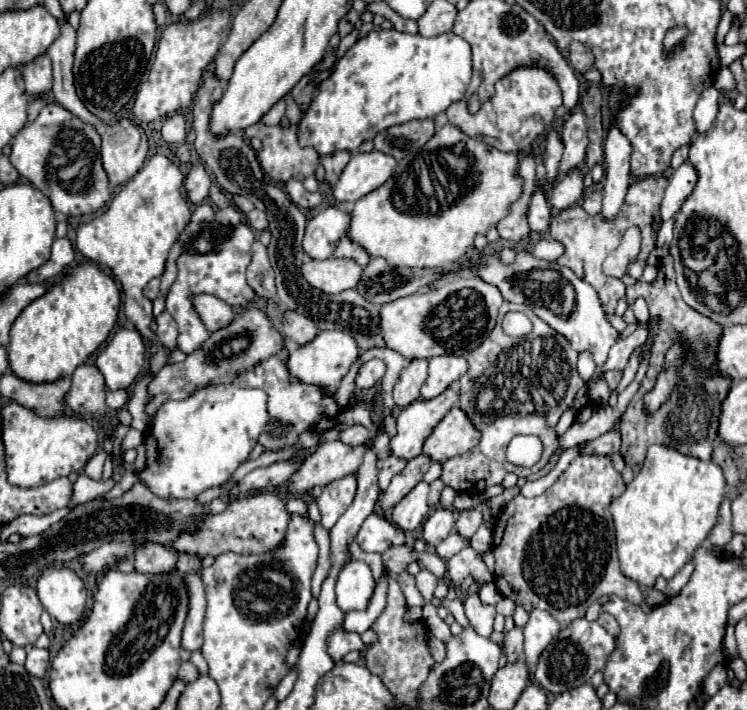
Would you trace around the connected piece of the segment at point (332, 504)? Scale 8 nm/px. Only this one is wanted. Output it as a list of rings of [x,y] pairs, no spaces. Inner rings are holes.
[[[354,476],[340,478],[340,480],[334,480],[328,486],[324,486],[322,496],[318,498],[318,506],[322,512],[322,526],[326,530],[330,530],[336,524],[336,520],[346,512],[346,508],[354,500],[354,494],[356,494]]]

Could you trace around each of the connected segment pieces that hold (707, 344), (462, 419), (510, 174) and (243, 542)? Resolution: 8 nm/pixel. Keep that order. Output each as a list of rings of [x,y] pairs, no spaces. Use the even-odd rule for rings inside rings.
[[[664,258],[658,264],[658,278],[654,284],[646,282],[636,282],[634,286],[626,288],[626,298],[628,304],[632,304],[638,296],[642,296],[648,302],[650,308],[650,322],[654,316],[660,318],[660,322],[652,322],[652,352],[650,352],[650,368],[646,372],[646,378],[634,396],[634,400],[628,404],[622,422],[620,422],[620,434],[622,434],[622,458],[626,464],[634,470],[634,474],[640,472],[642,462],[646,458],[646,450],[650,444],[662,444],[670,446],[686,456],[694,456],[700,460],[710,460],[712,454],[712,444],[716,440],[716,424],[720,416],[720,400],[728,394],[730,380],[724,380],[714,374],[714,350],[716,350],[716,340],[720,336],[720,324],[712,322],[710,318],[698,314],[692,310],[680,296],[680,290],[674,280],[674,268],[672,268],[672,258]],[[674,332],[682,332],[684,342],[690,350],[688,360],[684,362],[684,368],[680,372],[680,382],[668,404],[664,404],[660,410],[654,414],[644,414],[642,410],[642,396],[652,384],[656,382],[656,376],[660,372],[660,366],[664,362],[664,352],[672,344]]]
[[[454,406],[426,438],[422,454],[426,454],[432,462],[444,464],[450,458],[462,456],[472,450],[478,440],[480,432],[476,432],[468,416],[464,416],[464,412]]]
[[[446,124],[422,146],[420,156],[400,160],[396,166],[396,176],[354,204],[346,234],[370,256],[380,256],[392,266],[444,268],[464,256],[476,234],[486,234],[490,226],[496,226],[498,220],[508,214],[512,200],[516,200],[522,192],[522,178],[516,176],[516,170],[516,154],[500,152],[482,140],[466,136],[454,124]]]
[[[258,492],[246,498],[232,498],[224,512],[212,514],[208,512],[196,524],[194,532],[182,532],[174,542],[172,548],[176,552],[194,554],[198,558],[204,556],[220,556],[224,552],[238,552],[238,554],[252,554],[252,552],[268,552],[268,548],[276,548],[284,538],[288,526],[288,512],[284,500],[274,492]]]

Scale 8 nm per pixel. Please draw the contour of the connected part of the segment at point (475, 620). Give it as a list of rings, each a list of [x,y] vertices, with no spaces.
[[[472,594],[466,602],[464,602],[464,610],[466,616],[470,620],[470,624],[476,628],[476,632],[480,636],[490,636],[492,634],[492,624],[494,624],[494,606],[482,606],[478,594]]]

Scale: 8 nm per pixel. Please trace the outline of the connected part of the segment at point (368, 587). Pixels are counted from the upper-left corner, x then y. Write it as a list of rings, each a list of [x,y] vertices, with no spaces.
[[[350,560],[336,582],[336,604],[342,612],[366,610],[376,588],[376,580],[372,578],[370,568],[364,562]]]

